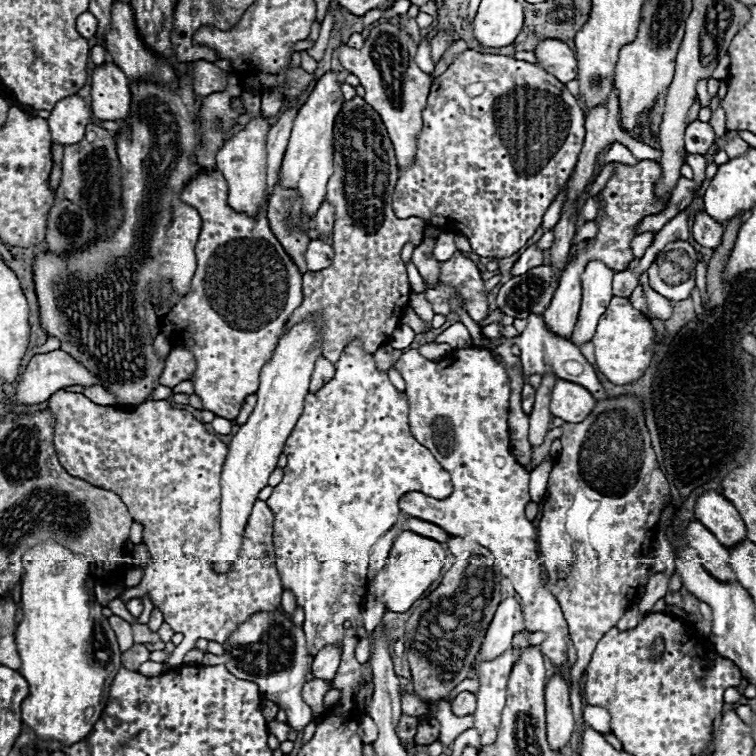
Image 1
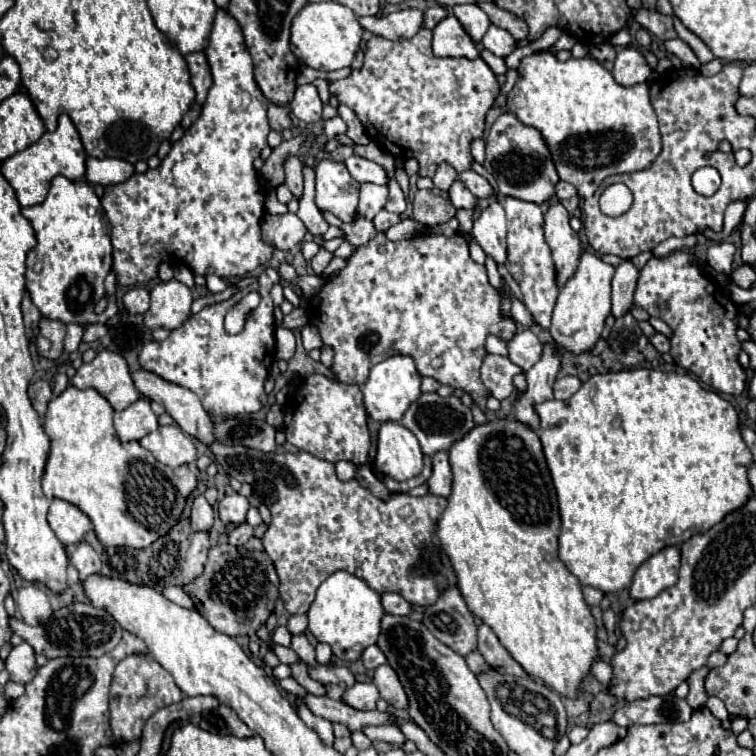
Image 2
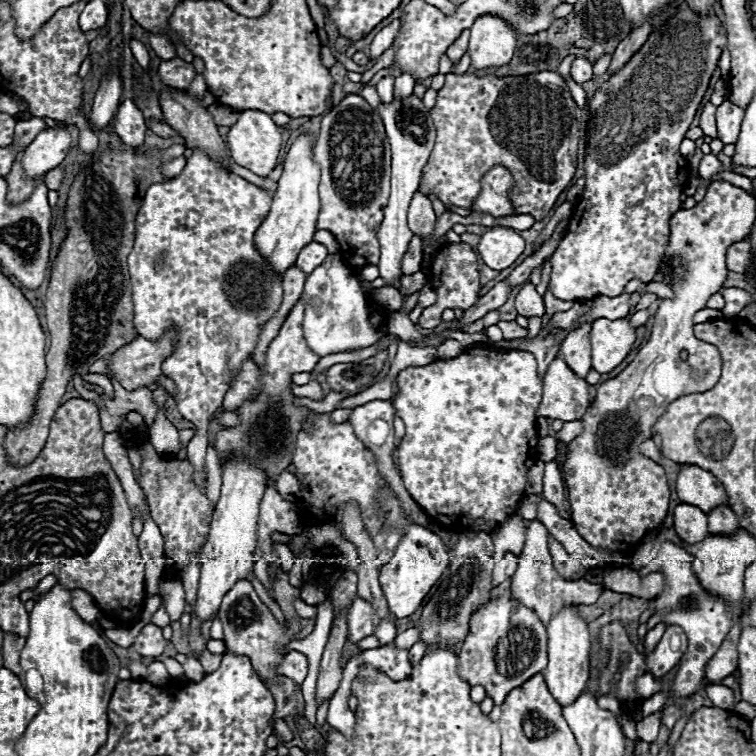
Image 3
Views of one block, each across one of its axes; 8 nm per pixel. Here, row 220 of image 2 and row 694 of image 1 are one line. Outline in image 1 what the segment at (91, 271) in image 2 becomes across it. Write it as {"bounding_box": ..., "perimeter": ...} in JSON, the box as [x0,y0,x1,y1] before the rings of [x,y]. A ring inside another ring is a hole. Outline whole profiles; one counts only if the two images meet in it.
{"bounding_box":[16,542,122,746],"perimeter":[[[50,542],[32,548],[22,564],[26,568],[20,580],[24,618],[16,630],[16,646],[22,658],[22,676],[30,686],[30,694],[22,702],[22,722],[40,740],[72,746],[84,740],[100,718],[108,696],[104,686],[122,668],[122,652],[102,608],[86,594],[86,560]]]}

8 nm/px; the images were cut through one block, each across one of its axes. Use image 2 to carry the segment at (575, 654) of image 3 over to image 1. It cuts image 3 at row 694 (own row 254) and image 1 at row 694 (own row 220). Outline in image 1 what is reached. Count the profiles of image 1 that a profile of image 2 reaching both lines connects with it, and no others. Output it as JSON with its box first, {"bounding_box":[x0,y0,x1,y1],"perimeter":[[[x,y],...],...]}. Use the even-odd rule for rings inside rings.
{"bounding_box":[546,672,574,750],"perimeter":[[[556,672],[546,684],[546,728],[548,744],[554,750],[562,750],[574,730],[574,716],[568,698],[570,684],[562,672]]]}

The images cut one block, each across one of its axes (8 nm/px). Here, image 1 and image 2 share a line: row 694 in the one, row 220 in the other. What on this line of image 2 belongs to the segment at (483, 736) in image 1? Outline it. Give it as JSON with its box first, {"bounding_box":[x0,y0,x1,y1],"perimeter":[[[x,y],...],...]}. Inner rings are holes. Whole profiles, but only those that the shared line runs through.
{"bounding_box":[472,202,506,262],"perimeter":[[[492,202],[474,222],[472,236],[496,262],[506,262],[506,216],[498,202]]]}

